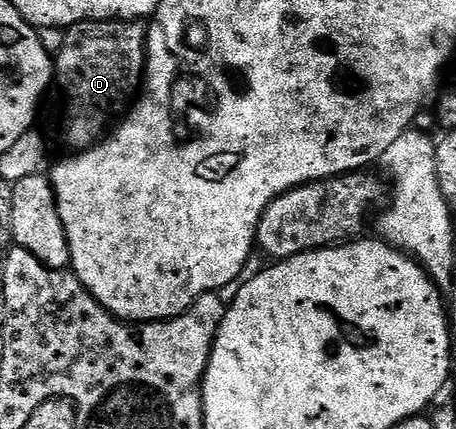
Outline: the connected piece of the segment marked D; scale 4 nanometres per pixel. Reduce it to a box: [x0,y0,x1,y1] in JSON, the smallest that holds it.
[54,21,146,151]

